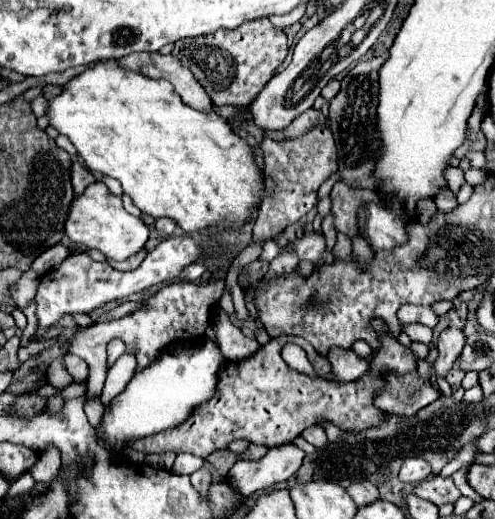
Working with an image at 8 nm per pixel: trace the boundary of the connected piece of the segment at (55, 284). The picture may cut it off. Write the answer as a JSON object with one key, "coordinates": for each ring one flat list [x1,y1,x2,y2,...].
{"coordinates":[[172,237,156,245,154,251,146,255,142,265,134,271,118,271,110,267,108,263,98,263,86,253,68,255,56,269,44,273,38,293,36,293,36,317,38,327,36,335,40,337,46,329,54,327,64,315,76,315,76,313,92,313,98,307,104,307,110,301,124,299,132,293,140,293,152,285,176,279,182,271,182,267,196,263,202,255,202,249,190,239,190,237]]}

